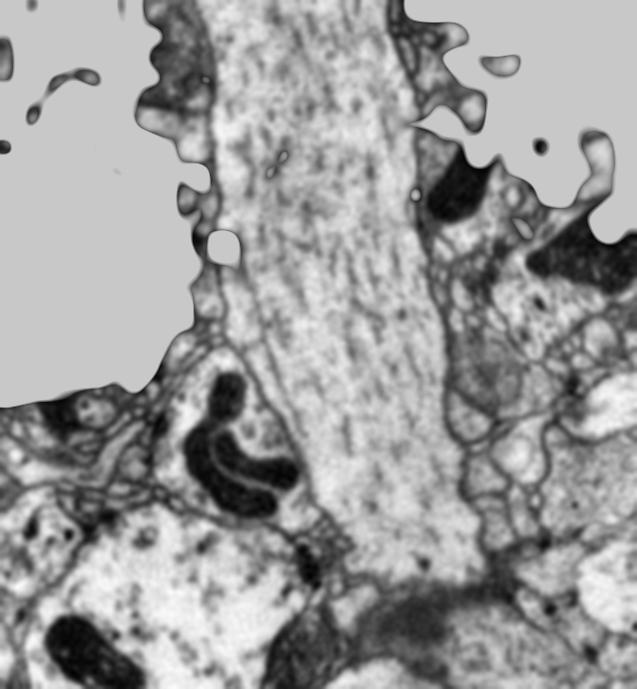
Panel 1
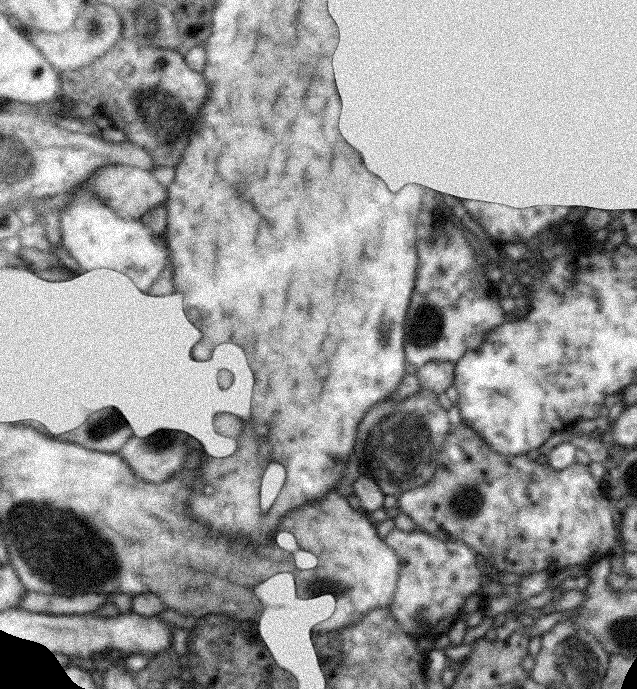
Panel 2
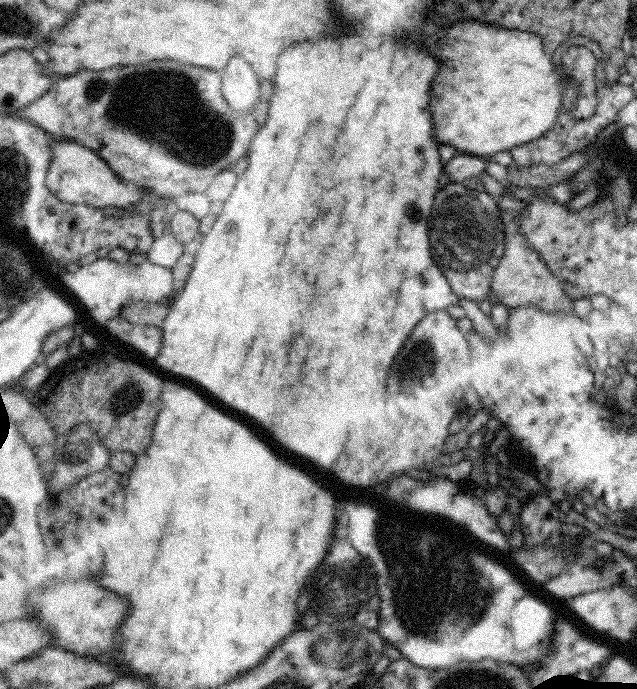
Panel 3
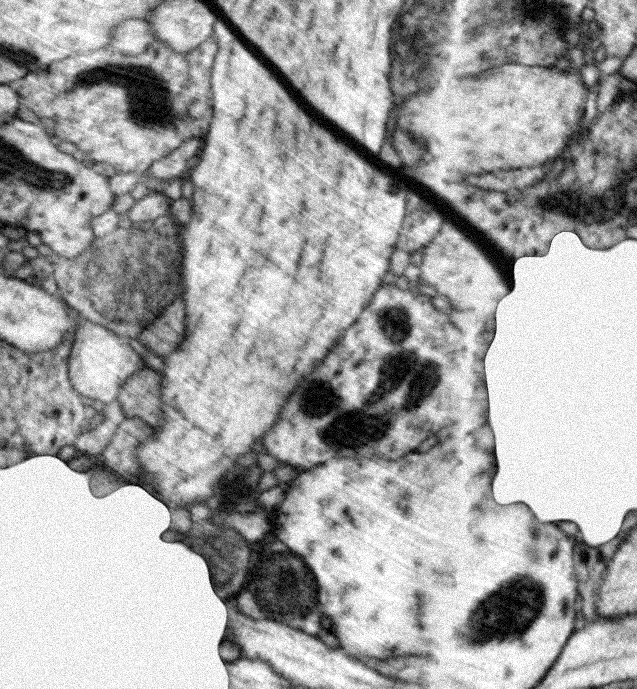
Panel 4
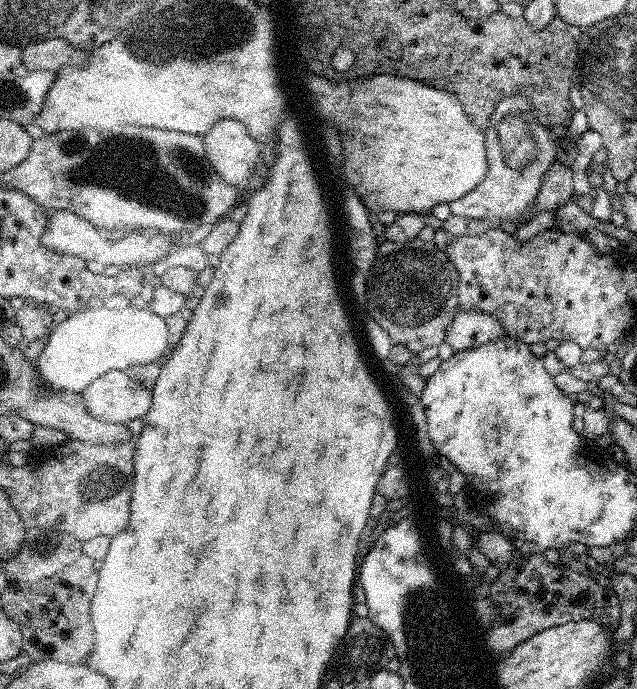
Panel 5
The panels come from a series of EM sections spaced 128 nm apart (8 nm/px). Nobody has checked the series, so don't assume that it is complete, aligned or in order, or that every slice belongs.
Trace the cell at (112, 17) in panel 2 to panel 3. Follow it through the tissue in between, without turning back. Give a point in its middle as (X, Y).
(16, 406)

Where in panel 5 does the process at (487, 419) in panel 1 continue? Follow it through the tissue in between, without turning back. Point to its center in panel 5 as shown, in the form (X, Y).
(112, 398)

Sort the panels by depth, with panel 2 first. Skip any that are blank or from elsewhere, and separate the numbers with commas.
2, 5, 3, 1, 4

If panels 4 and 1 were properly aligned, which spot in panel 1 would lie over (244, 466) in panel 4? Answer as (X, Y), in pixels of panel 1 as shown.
(346, 533)

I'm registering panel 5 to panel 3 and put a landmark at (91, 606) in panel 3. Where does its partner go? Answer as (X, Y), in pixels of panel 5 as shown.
(92, 687)

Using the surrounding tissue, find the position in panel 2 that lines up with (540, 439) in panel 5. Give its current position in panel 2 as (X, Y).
(586, 374)

